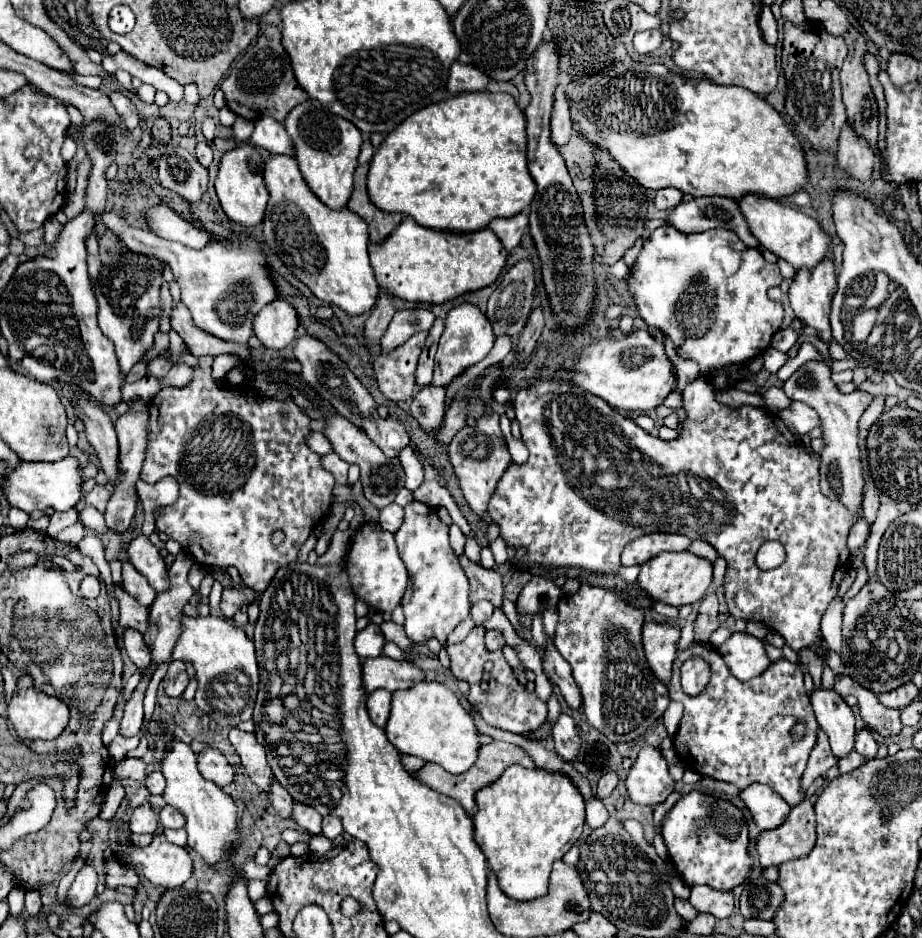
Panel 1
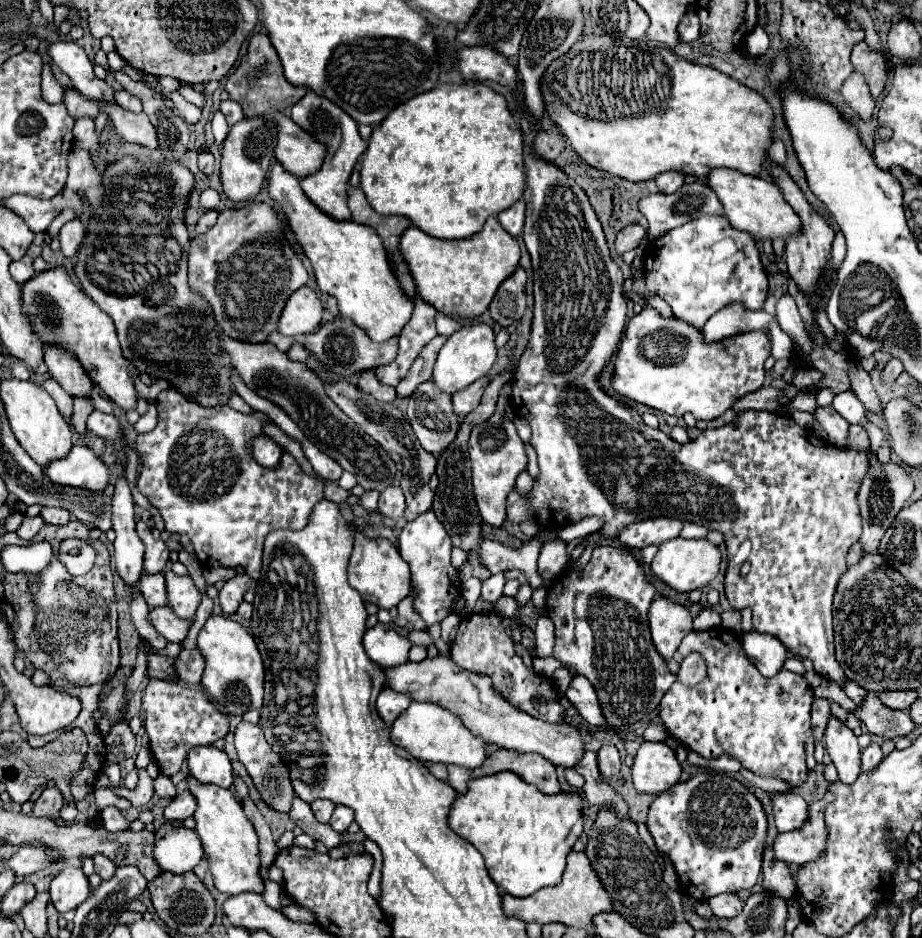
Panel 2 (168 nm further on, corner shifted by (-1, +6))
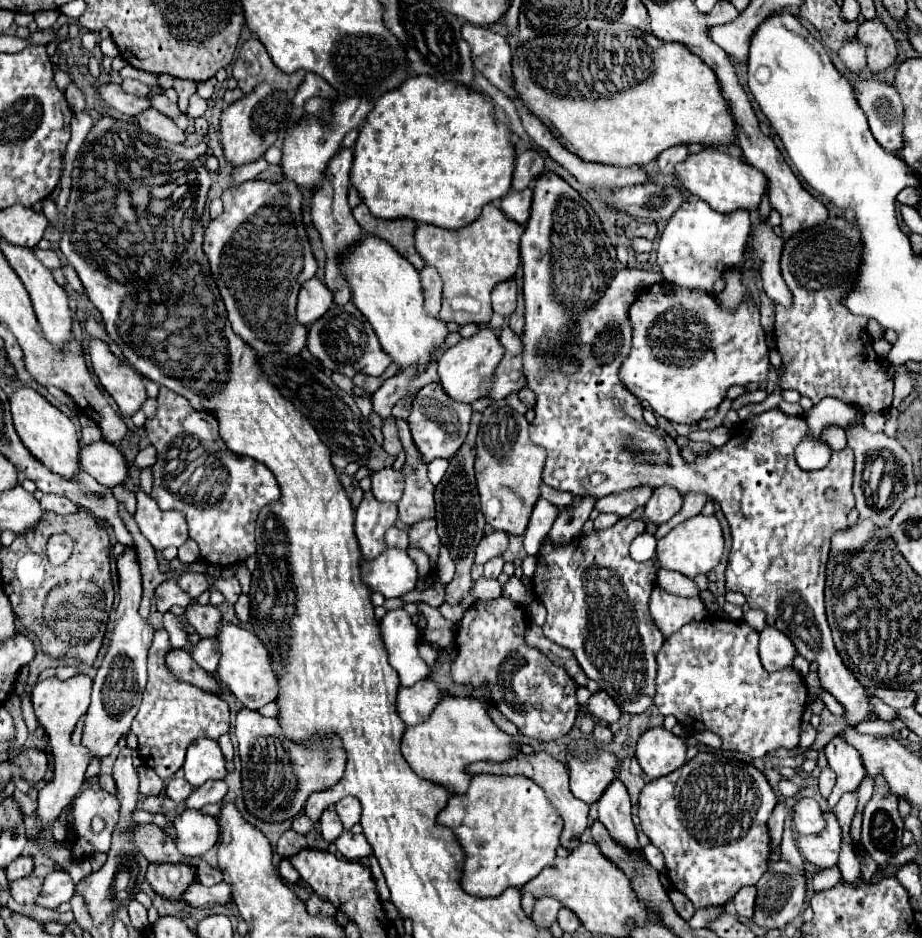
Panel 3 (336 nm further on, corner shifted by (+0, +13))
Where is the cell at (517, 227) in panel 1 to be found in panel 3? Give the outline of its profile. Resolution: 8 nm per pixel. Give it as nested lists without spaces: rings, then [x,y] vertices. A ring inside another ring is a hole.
[[[531,189],[509,193],[501,199],[501,209],[509,219],[523,225],[531,215],[531,201],[533,201],[533,191]]]

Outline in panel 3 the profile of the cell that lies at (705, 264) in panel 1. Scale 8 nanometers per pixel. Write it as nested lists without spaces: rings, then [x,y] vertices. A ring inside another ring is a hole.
[[[687,201],[681,209],[675,211],[661,235],[657,247],[657,265],[661,267],[665,281],[677,283],[681,287],[711,291],[713,295],[713,283],[721,279],[723,271],[739,267],[739,263],[745,261],[749,235],[749,211],[733,211],[729,215],[721,215],[707,203]]]

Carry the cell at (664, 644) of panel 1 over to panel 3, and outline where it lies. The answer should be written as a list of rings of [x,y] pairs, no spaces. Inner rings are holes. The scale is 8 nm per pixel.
[[[655,587],[651,593],[651,615],[655,619],[655,625],[663,631],[665,637],[679,631],[689,621],[703,621],[707,617],[707,609],[699,597],[677,597],[661,587]]]

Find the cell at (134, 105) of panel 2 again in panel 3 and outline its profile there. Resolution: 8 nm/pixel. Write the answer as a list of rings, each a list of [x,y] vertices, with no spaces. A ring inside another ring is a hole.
[[[125,79],[125,81],[121,83],[121,87],[123,87],[123,91],[127,91],[127,93],[145,97],[145,87],[147,87],[147,85],[141,83],[141,81],[135,81],[135,79]]]

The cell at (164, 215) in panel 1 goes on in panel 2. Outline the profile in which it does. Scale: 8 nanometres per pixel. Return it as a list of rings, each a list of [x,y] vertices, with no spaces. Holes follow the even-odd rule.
[[[206,212],[206,214],[198,220],[198,224],[196,224],[196,232],[202,234],[202,232],[210,230],[210,226],[214,226],[216,218],[218,218],[218,212]]]

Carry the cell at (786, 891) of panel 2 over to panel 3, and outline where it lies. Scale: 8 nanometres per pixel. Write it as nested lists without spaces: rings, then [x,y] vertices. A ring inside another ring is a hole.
[[[779,801],[771,813],[769,819],[769,831],[771,831],[771,839],[773,839],[773,849],[779,849],[781,843],[781,835],[783,835],[783,823],[785,817],[791,813],[791,809],[785,805],[785,801]]]

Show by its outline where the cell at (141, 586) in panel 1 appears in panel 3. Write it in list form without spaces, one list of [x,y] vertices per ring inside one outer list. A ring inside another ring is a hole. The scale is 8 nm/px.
[[[165,581],[155,589],[155,599],[157,599],[157,609],[159,613],[167,613],[173,605],[179,607],[189,607],[193,599],[185,595],[185,591],[175,583],[175,581]]]

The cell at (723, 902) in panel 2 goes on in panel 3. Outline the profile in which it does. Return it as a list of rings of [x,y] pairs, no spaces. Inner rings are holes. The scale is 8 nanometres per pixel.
[[[747,885],[747,887],[741,887],[733,899],[733,907],[737,911],[739,917],[743,919],[751,919],[753,917],[753,907],[755,907],[755,895],[757,895],[757,889],[753,885]]]

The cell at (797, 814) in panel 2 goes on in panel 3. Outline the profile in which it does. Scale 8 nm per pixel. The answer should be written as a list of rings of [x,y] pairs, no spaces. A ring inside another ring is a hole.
[[[801,799],[793,809],[793,823],[801,835],[813,835],[825,829],[825,819],[815,799]]]

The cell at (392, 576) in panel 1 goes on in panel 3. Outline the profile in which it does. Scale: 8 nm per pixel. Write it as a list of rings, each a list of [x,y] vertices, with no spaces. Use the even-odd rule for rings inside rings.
[[[387,549],[373,561],[363,561],[363,581],[371,591],[383,593],[387,599],[401,597],[417,585],[417,565],[403,549]]]

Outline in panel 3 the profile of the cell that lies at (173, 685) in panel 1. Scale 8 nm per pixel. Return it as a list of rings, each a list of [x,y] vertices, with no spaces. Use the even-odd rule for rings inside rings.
[[[201,639],[195,645],[195,651],[191,653],[195,663],[199,667],[203,667],[205,671],[215,673],[217,665],[219,665],[219,647],[217,647],[217,639]]]

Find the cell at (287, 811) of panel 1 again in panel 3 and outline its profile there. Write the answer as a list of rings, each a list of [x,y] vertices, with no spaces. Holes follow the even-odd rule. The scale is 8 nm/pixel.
[[[345,831],[345,835],[341,835],[341,839],[335,841],[335,845],[337,845],[339,853],[349,861],[359,861],[359,859],[373,855],[373,849],[367,843],[365,835],[355,835],[351,831]]]

